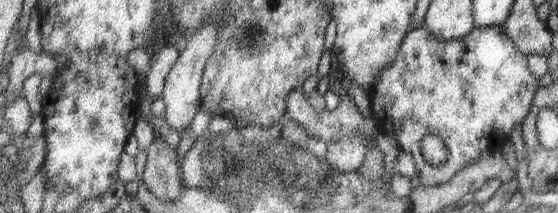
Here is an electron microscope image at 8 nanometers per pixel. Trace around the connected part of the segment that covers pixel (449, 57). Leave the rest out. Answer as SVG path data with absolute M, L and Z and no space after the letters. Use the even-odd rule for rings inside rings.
M424 22L420 27L410 28L403 45L401 45L401 53L397 55L397 61L391 63L383 73L381 73L381 79L375 81L373 85L373 93L370 94L370 120L375 121L379 133L392 136L400 146L401 152L407 152L414 155L417 162L418 173L420 177L420 183L423 185L441 185L447 183L455 177L454 175L462 169L465 164L475 163L479 158L483 157L491 149L501 149L502 145L505 145L507 141L511 139L511 131L515 125L521 126L525 123L528 116L534 113L536 102L533 100L537 89L539 89L539 78L535 76L529 67L527 67L527 55L520 51L520 48L516 47L513 40L507 35L502 26L477 26L469 35L461 39L452 40L440 40L434 35L430 34L430 29ZM435 135L444 140L448 150L448 160L443 166L433 165L429 163L422 152L422 143L428 136Z

